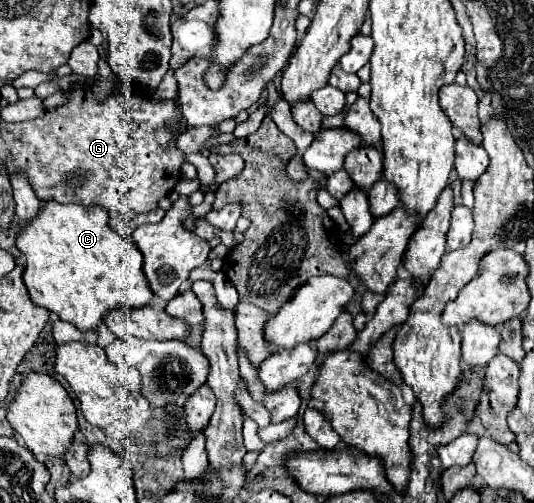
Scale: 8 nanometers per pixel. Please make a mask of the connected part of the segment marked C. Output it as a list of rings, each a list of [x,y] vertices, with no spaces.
[[[46,202],[42,214],[20,230],[16,246],[26,256],[24,282],[32,302],[58,314],[60,320],[74,324],[82,332],[94,332],[104,322],[104,316],[120,306],[144,308],[154,298],[142,272],[142,254],[138,246],[130,238],[124,238],[112,230],[108,226],[108,212],[98,206]]]

